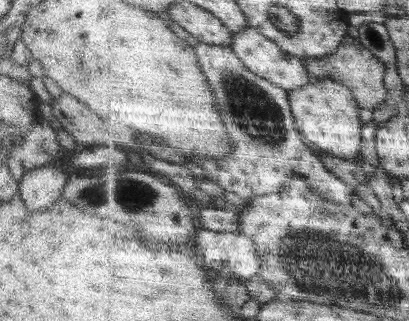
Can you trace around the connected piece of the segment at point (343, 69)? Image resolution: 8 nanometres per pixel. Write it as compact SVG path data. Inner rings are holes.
M348 35L343 45L334 54L322 58L306 58L304 63L310 70L310 74L317 80L332 79L348 85L364 109L381 108L388 100L388 84L391 80L387 76L386 63L372 50L368 50L359 38Z

